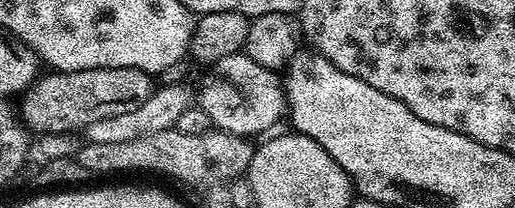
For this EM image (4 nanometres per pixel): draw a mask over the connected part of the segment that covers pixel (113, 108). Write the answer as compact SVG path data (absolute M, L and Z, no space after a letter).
M96 68L59 72L49 70L38 75L30 88L20 97L21 123L33 134L69 134L72 128L88 129L91 122L103 118L115 118L119 114L131 114L131 110L143 106L155 91L154 77L134 68Z

